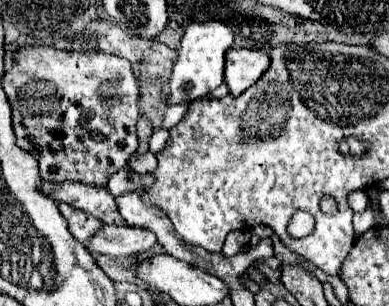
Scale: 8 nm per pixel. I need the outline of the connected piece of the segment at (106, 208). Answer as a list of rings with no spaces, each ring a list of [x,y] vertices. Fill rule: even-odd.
[[[43,181],[41,189],[55,201],[75,205],[77,209],[83,209],[85,213],[97,217],[101,223],[127,225],[125,219],[119,215],[115,197],[109,193],[107,187],[91,187],[67,181],[67,185],[59,185],[59,189],[55,189],[55,185],[47,185],[47,181]]]

